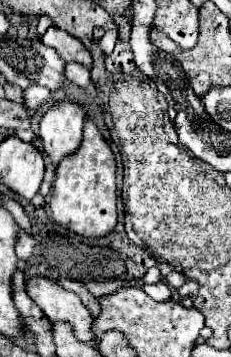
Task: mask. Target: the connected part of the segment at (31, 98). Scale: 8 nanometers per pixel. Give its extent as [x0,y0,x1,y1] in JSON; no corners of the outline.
[22,86,50,110]

